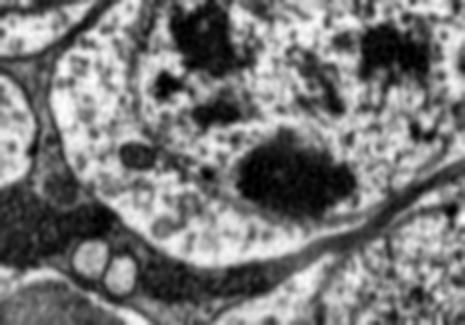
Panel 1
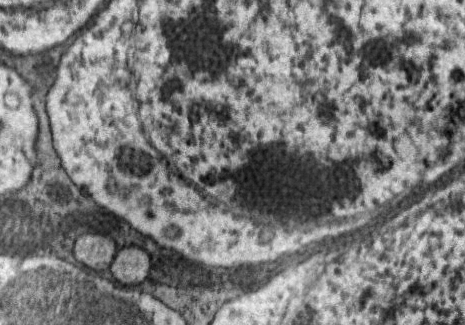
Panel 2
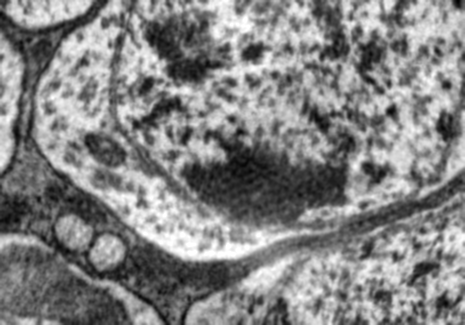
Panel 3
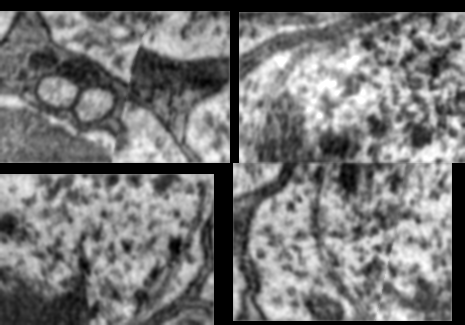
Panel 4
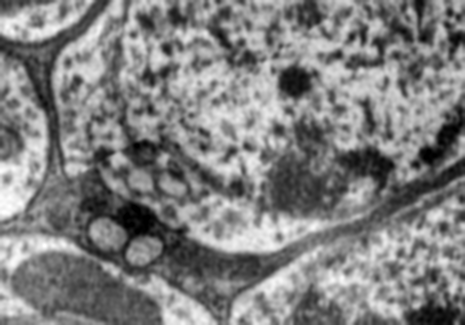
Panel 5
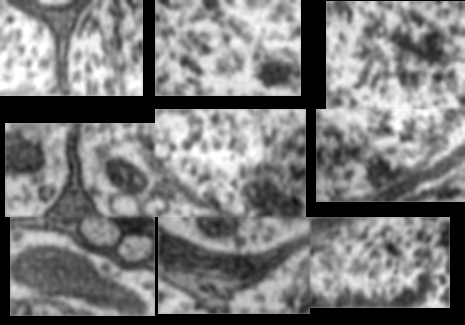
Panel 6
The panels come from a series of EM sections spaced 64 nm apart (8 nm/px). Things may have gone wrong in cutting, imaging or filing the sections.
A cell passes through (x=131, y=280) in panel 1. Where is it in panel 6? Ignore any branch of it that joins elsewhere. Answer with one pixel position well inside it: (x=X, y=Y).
(x=136, y=248)

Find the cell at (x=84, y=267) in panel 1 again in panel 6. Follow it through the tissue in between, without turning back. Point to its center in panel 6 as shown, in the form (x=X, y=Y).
(x=100, y=230)

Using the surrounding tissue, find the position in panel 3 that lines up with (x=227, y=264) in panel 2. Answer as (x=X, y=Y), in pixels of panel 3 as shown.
(x=200, y=261)

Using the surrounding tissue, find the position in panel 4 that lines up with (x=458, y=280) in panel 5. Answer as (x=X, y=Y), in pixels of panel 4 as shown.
(x=431, y=93)

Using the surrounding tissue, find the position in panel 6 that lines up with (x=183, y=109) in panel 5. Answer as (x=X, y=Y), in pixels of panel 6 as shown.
(x=180, y=89)

